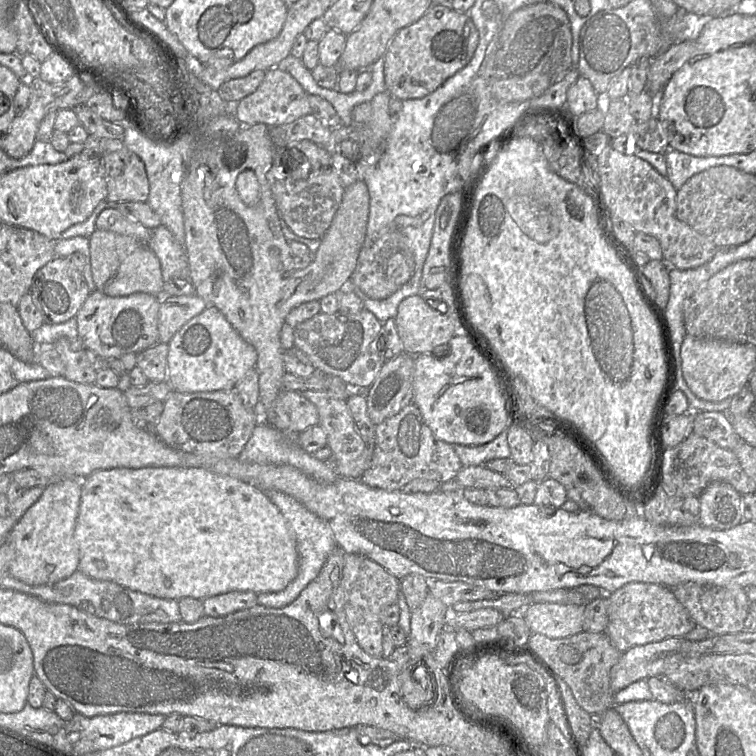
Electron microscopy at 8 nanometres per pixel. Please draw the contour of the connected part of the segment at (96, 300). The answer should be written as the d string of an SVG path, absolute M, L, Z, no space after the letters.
M92 291L75 316L79 340L85 349L107 359L119 359L128 353L139 352L159 343L158 312L161 298L146 293L110 297Z

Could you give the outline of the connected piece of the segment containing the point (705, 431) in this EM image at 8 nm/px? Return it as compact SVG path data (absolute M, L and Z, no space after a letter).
M698 412L694 416L693 433L716 445L733 450L743 440L734 431L729 414L723 412Z

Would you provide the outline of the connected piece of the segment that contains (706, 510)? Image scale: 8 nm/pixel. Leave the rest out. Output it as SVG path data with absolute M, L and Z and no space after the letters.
M723 481L711 482L699 495L699 524L728 530L743 521L742 495Z

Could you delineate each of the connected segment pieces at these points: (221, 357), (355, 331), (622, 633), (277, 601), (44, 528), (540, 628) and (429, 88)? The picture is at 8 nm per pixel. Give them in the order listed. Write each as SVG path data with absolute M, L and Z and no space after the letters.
M208 305L199 315L184 324L168 342L167 382L172 389L180 393L229 391L244 377L246 372L255 367L257 352L243 340L214 306Z
M367 309L356 314L319 312L294 328L294 346L308 357L316 371L336 376L351 388L369 388L385 362L382 325Z
M631 582L607 596L608 625L605 634L623 653L638 645L658 642L670 637L684 637L696 626L671 588L660 584Z
M275 490L262 492L265 493L285 518L289 529L294 534L299 556L298 574L285 589L278 592L257 594L258 604L270 608L283 608L292 603L301 591L318 576L328 557L339 547L327 521L321 519L305 508L299 501L283 492Z
M64 478L49 484L39 499L13 526L9 535L15 545L15 555L9 573L28 585L44 585L67 578L79 569L79 550L74 539L74 530L79 512L81 479Z
M551 602L531 603L525 609L523 618L531 634L538 633L548 638L566 638L582 632L585 605Z
M433 4L420 19L400 29L390 41L383 55L386 92L401 101L425 97L467 65L478 40L478 31L468 13L460 13L449 4Z

